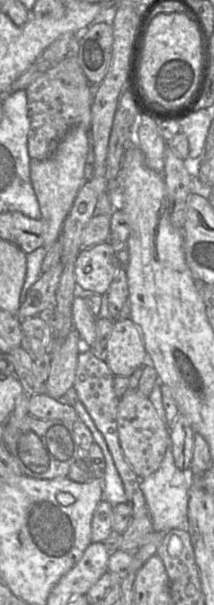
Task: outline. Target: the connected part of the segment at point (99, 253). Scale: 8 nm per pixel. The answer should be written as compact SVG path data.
M107 241L89 248L82 248L79 252L75 262L75 297L76 296L90 296L91 294L107 294L109 287L115 277L116 272L120 268L124 268L120 264L119 254L113 246Z

